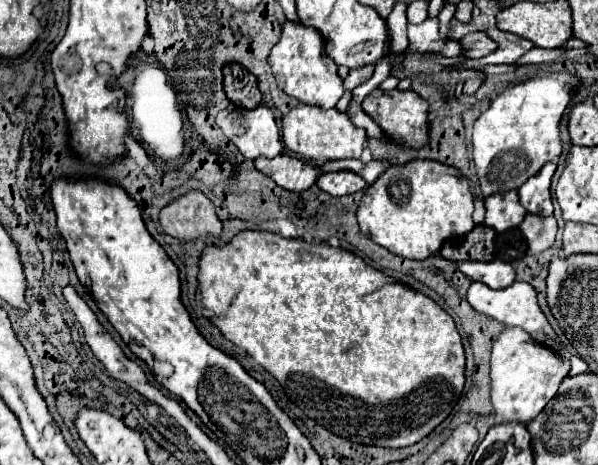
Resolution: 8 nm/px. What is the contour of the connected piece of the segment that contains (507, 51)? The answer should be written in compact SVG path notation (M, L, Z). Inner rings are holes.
M488 28L486 30L488 36L492 36L498 42L498 50L496 54L490 54L483 57L483 59L470 59L466 58L462 64L458 64L456 68L461 69L476 69L480 70L483 66L488 64L512 64L524 56L528 50L532 50L532 42L528 42L526 38L520 38L516 34L508 34L502 32L498 28Z

